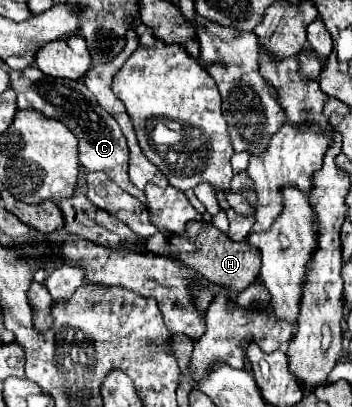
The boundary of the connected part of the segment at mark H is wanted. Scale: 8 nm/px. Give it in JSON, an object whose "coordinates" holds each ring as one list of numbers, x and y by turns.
{"coordinates":[[190,221,186,223,186,229,182,235,174,235,172,241,166,241,162,237,162,233,148,237,144,241,144,247,140,247,140,253,144,255,174,255,178,257,182,263,186,263,190,269,196,269,206,281,222,285,230,291,244,291,252,281,258,279,260,275,260,259,258,259,258,249,248,245,248,243,232,243,228,239,226,233,222,233,220,229,216,229,212,223,208,221]]}

